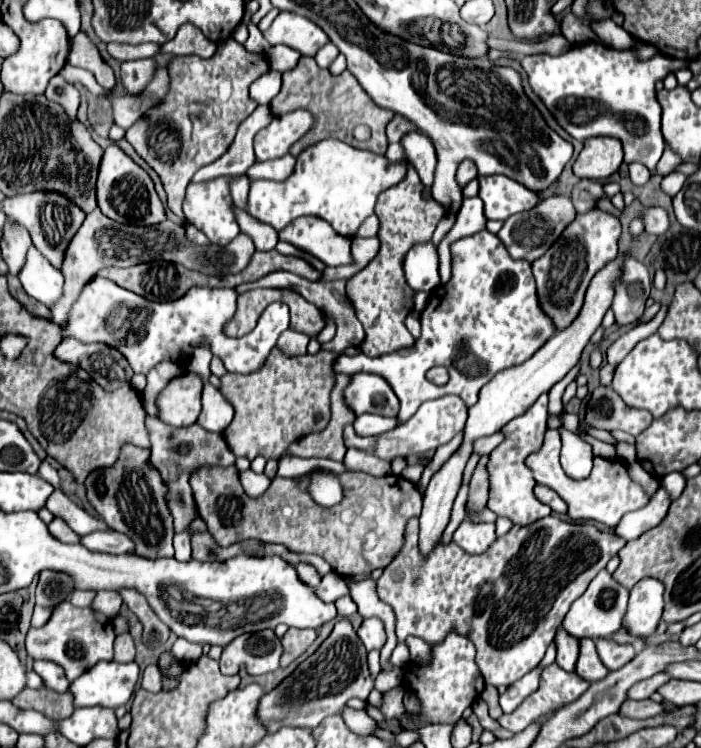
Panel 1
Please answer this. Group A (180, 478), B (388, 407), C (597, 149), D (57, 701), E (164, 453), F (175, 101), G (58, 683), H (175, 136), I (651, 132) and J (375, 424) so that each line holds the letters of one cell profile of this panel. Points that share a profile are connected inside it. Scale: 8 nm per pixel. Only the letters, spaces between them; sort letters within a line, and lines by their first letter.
A E
B
C
D
F H
G
I
J

